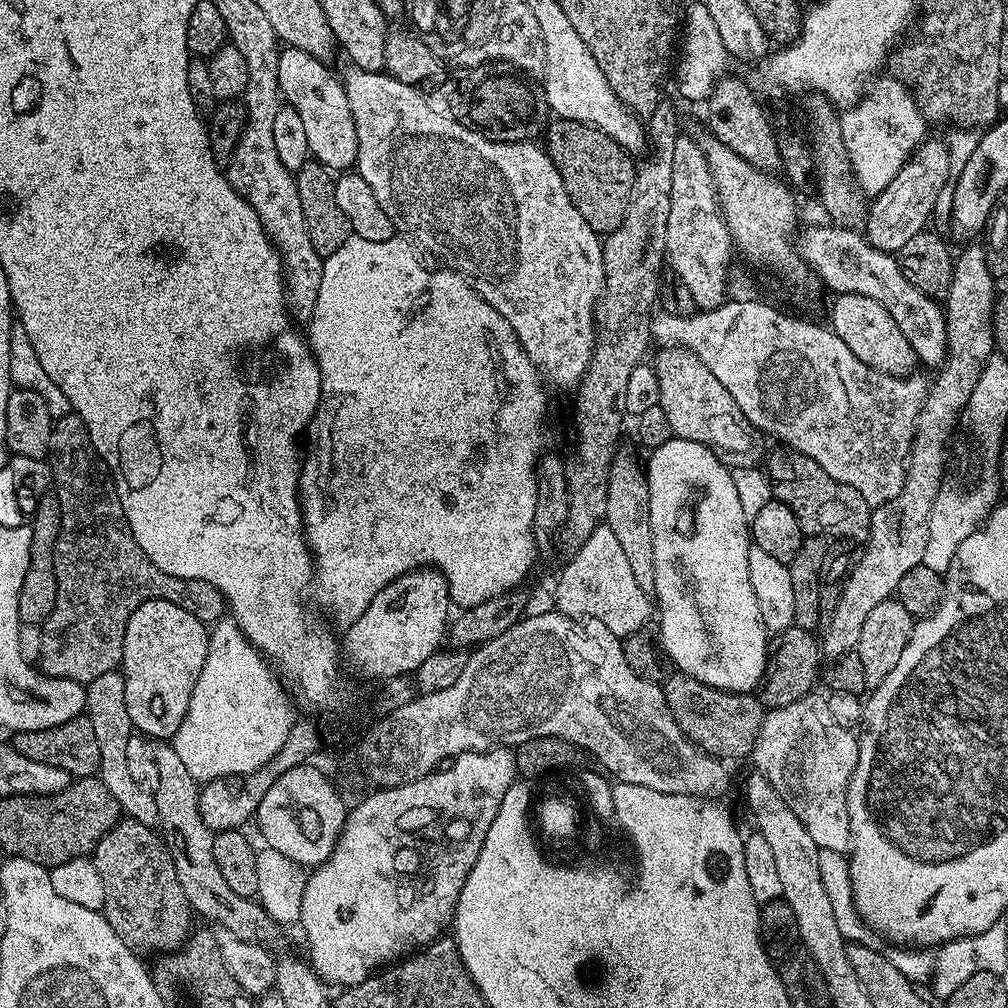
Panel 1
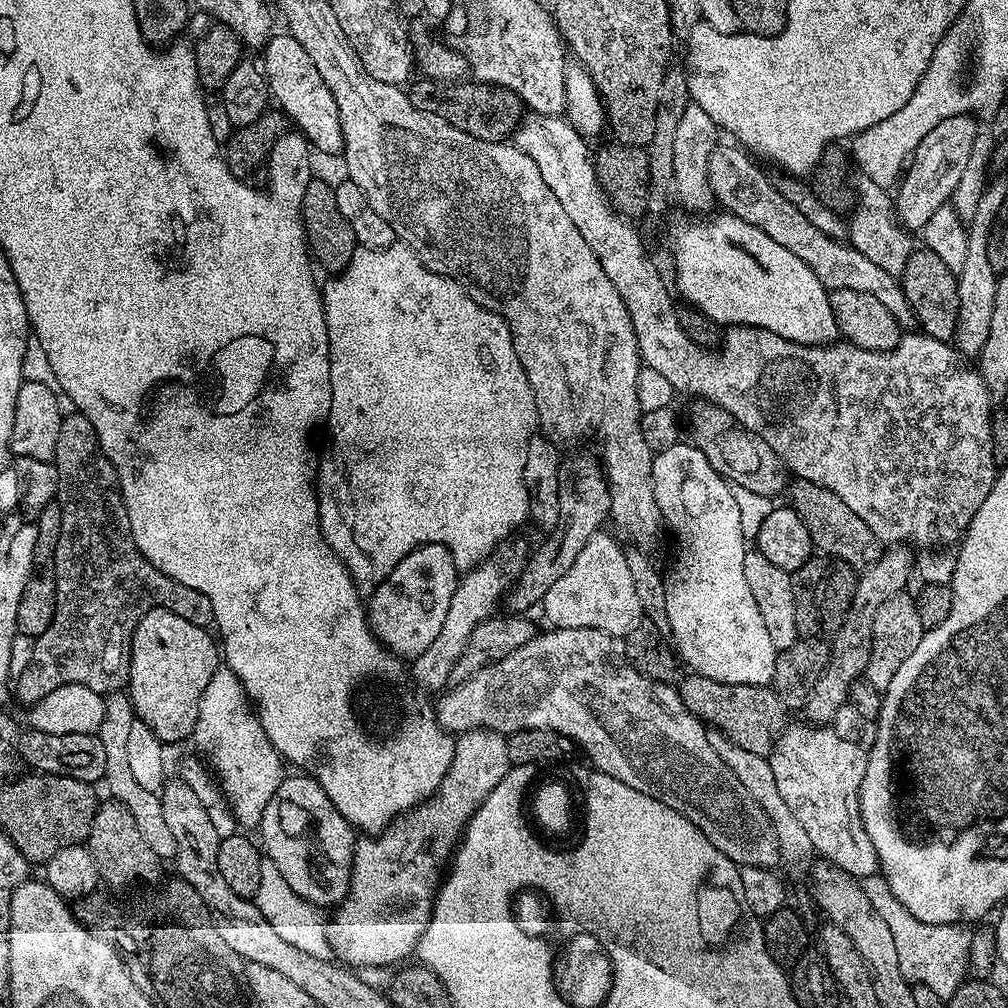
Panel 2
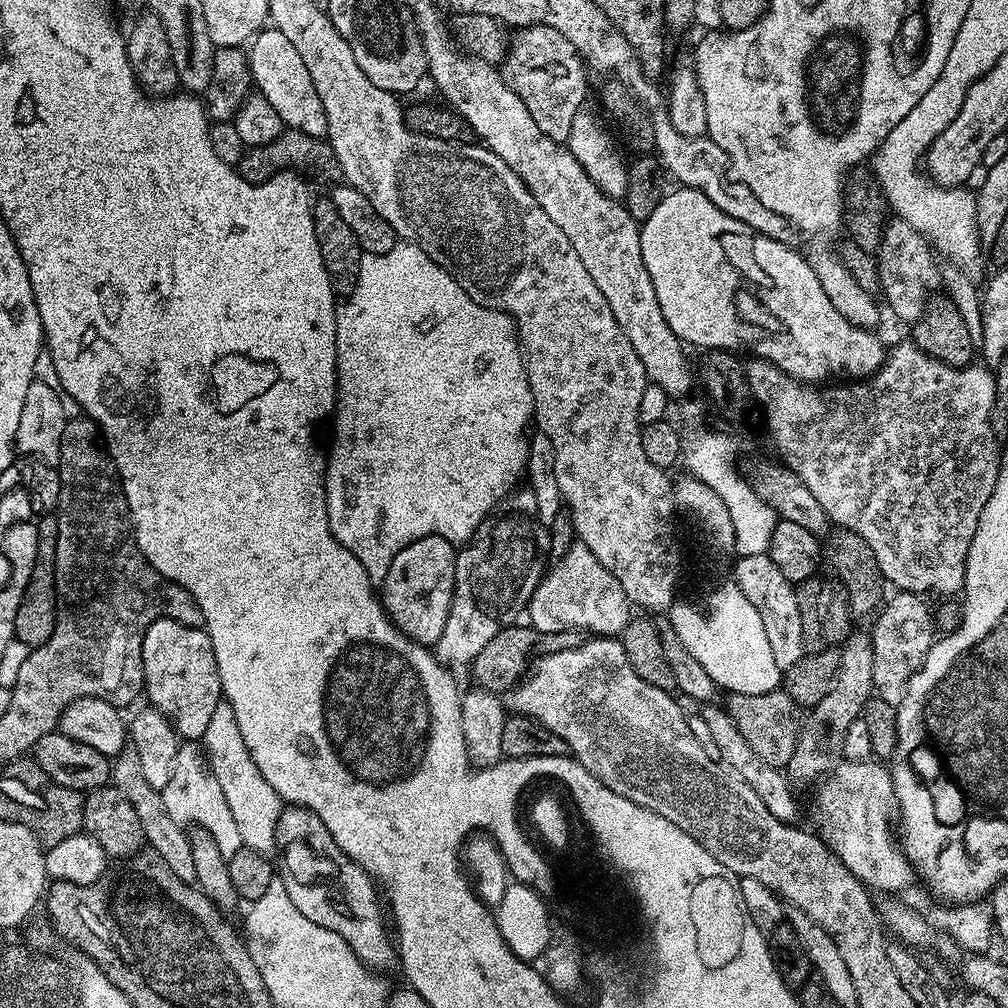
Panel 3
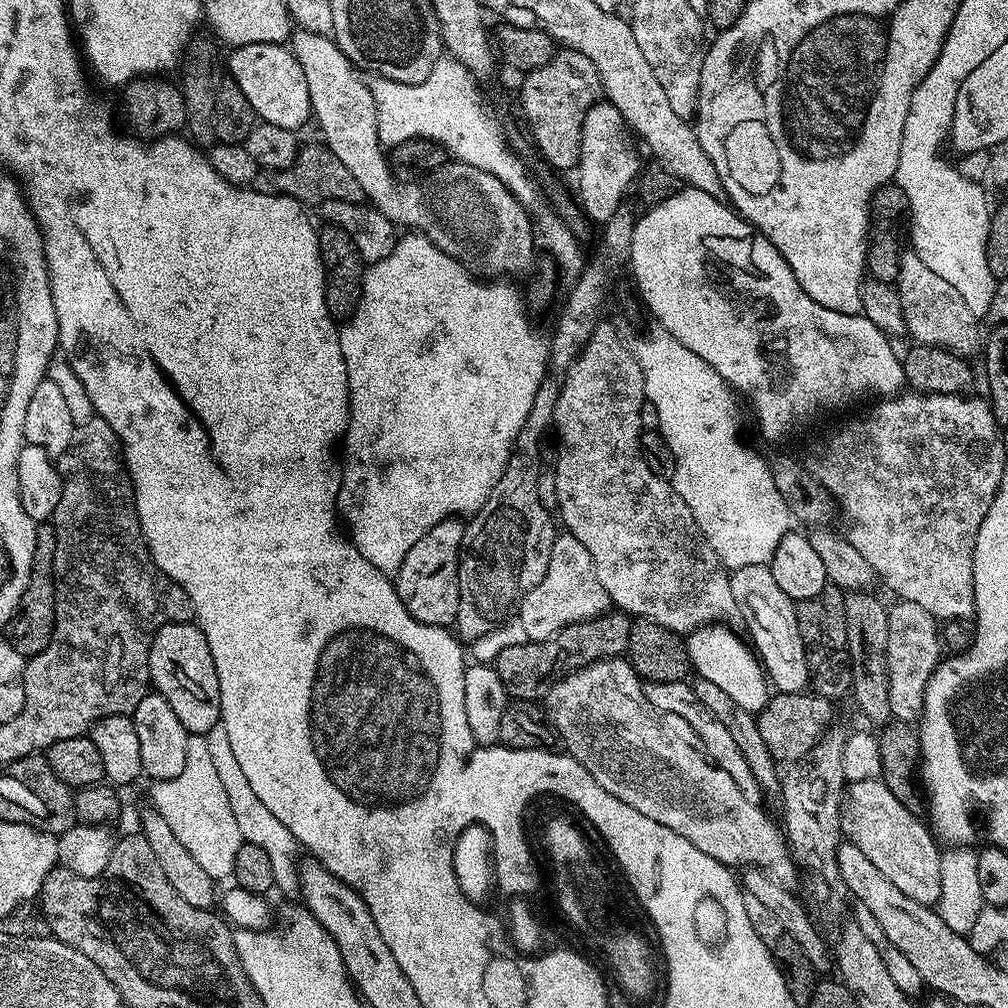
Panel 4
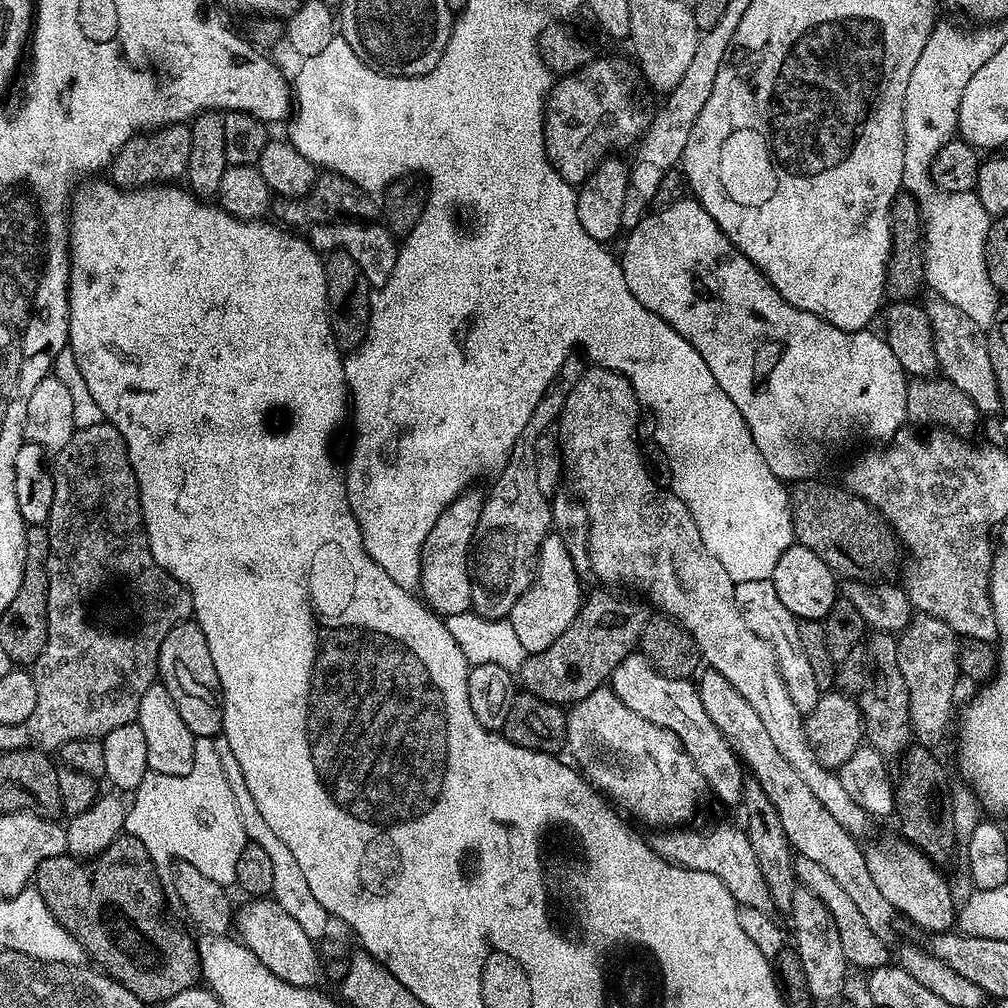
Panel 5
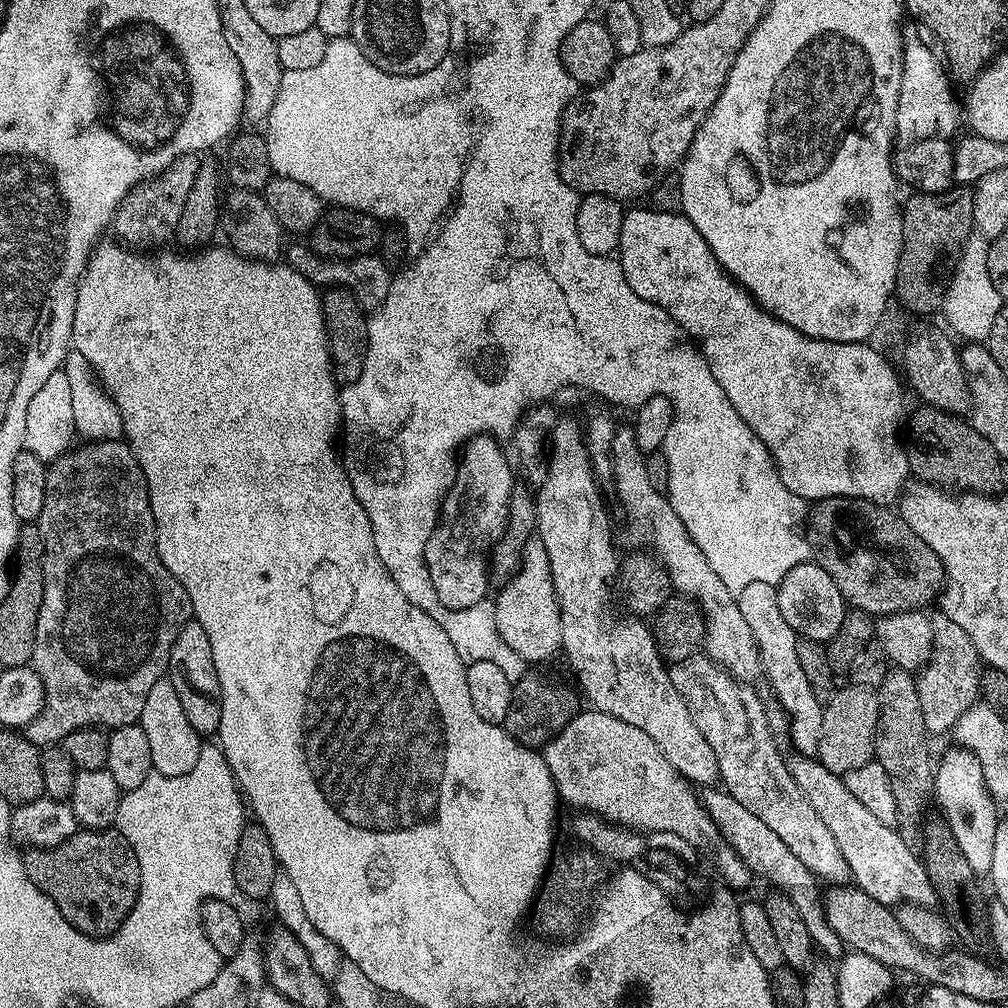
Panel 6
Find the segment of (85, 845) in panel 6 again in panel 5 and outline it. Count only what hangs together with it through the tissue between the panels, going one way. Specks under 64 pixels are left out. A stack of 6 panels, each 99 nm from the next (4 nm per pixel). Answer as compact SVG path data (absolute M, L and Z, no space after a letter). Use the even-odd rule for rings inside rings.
M121 834L95 858L83 860L71 854L46 858L34 877L34 887L42 894L50 914L78 941L87 959L149 1005L169 1000L174 994L193 987L198 980L197 945L192 945L186 933L160 917L164 896L155 871L146 846L142 846L137 836Z

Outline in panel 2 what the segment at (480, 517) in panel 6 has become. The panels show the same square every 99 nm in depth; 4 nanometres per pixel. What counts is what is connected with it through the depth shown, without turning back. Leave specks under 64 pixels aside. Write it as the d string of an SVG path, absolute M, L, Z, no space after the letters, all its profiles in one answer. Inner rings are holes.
M421 544L406 554L367 597L366 611L372 633L396 656L420 657L422 650L442 634L442 622L446 622L446 610L450 610L457 579L454 558L444 544Z

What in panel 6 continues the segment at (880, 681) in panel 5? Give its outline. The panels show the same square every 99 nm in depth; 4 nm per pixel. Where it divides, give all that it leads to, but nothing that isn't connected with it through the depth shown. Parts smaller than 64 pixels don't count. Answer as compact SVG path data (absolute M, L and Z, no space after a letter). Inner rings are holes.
M895 666L889 667L882 678L876 692L880 709L874 757L875 763L886 770L886 778L890 778L896 807L895 827L903 840L913 846L921 843L922 829L926 824L924 815L928 812L928 803L931 805L934 800L934 760L928 757L928 744L924 741L926 731L916 682L913 673Z

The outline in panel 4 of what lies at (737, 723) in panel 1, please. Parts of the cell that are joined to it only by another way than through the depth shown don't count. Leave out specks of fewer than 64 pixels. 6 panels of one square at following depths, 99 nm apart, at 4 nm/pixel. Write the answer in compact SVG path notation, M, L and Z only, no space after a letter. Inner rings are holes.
M807 691L776 692L769 699L768 705L756 716L762 741L776 762L782 762L782 760L799 762L803 760L833 723L833 701L817 694L808 695Z

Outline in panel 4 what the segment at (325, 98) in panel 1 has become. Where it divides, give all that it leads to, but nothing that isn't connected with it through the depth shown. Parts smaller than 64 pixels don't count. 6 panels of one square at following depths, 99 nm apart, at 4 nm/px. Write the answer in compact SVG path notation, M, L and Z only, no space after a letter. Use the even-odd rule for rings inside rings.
M283 43L281 44L256 44L233 47L226 56L226 72L230 75L231 83L246 94L246 102L255 110L257 117L263 123L282 126L286 130L296 132L300 130L307 120L313 119L310 90L306 90L306 74L302 74L302 66L296 61L296 56Z

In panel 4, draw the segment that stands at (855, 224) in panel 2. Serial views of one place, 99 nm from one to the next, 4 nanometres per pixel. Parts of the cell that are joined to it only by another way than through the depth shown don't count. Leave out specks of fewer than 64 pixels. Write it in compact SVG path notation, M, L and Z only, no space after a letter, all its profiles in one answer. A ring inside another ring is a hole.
M906 250L901 253L900 280L896 289L899 298L901 298L907 335L912 335L916 339L913 341L917 345L930 348L945 348L948 352L965 358L971 357L970 354L975 348L977 351L982 340L982 332L980 336L980 328L976 325L979 324L977 316L970 312L970 309L966 306L966 301L960 297L958 290L950 282L943 281L938 274L935 274L934 270L930 269L930 266L926 266L922 262L922 258L914 250Z

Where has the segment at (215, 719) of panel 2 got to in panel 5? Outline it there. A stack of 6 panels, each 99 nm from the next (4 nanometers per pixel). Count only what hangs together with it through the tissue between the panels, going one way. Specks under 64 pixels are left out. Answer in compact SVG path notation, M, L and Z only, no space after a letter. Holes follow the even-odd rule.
M222 738L216 740L216 749L218 758L222 758L222 770L226 770L226 782L230 782L234 802L238 802L238 814L242 814L242 826L246 830L249 841L262 846L262 850L266 850L266 854L270 854L270 863L274 865L274 886L270 893L271 899L276 900L278 906L282 906L282 910L286 910L286 914L290 914L290 918L294 918L294 922L298 922L300 931L310 937L313 942L321 941L326 931L326 924L330 921L328 911L311 893L310 886L307 885L306 878L303 877L302 870L298 867L298 862L294 862L294 854L290 854L290 850L284 845L282 838L278 838L278 834L274 834L274 830L270 830L268 823L262 819L258 806L254 806L254 797L246 787L246 778L242 778L242 770L238 766L238 758L234 758L234 750L230 750L230 746Z

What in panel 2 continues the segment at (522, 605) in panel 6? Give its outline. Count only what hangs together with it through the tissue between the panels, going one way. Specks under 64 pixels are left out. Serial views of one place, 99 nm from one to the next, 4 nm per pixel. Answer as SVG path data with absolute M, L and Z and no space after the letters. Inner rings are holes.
M604 530L595 532L590 542L582 546L574 566L570 566L570 570L566 570L566 574L562 574L562 578L558 578L558 582L554 582L550 590L546 590L542 609L544 608L544 616L552 628L597 628L611 636L623 638L633 626L640 623L642 615L638 595L627 566L625 549L620 549L619 544L606 533Z

